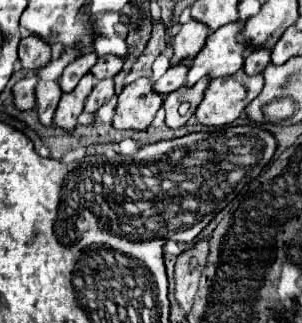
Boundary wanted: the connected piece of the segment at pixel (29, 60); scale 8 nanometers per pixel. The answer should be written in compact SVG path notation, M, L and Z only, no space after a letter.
M27 36L19 44L19 60L27 70L39 70L51 60L51 46L43 44L39 36Z

